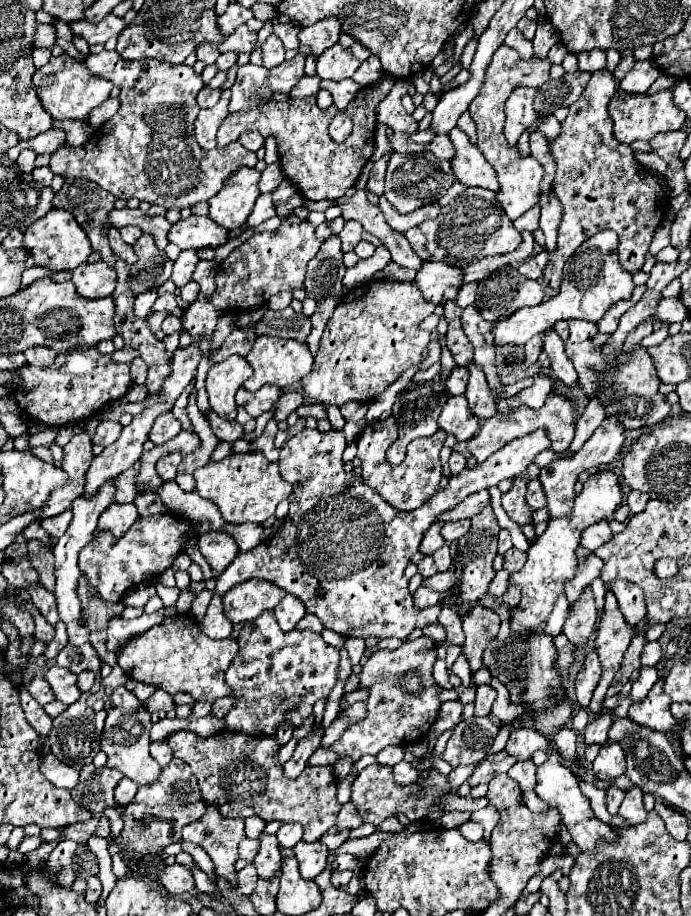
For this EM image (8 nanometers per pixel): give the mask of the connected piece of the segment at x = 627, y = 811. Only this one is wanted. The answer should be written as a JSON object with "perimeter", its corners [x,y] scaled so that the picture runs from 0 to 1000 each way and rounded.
{"perimeter":[[[918,860],[906,865],[906,871],[894,884],[894,891],[900,891],[909,900],[926,900],[935,895],[935,884],[929,878],[929,862]]]}

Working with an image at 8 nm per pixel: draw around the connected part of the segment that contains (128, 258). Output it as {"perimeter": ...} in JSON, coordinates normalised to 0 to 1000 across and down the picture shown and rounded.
{"perimeter":[[[159,251],[156,262],[159,262],[159,271],[162,271],[162,275],[165,275],[171,282],[177,282],[177,284],[185,286],[185,288],[194,288],[194,286],[197,286],[197,277],[194,277],[191,269],[185,269],[185,266],[174,260],[171,251]]]}

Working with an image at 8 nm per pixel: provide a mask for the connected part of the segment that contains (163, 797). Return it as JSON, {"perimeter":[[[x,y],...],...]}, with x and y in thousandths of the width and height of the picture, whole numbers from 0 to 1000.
{"perimeter":[[[249,828],[246,834],[234,841],[232,849],[217,858],[205,858],[191,876],[205,876],[211,880],[234,880],[284,878],[295,873],[275,836],[269,836],[269,832],[263,832],[260,828]]]}

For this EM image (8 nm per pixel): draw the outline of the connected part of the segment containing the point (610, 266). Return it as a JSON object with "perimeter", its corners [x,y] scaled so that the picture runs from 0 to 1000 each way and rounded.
{"perimeter":[[[886,251],[865,253],[863,258],[851,260],[834,275],[825,279],[825,284],[816,288],[816,299],[813,299],[813,312],[810,319],[779,332],[779,334],[761,334],[738,343],[738,347],[712,352],[712,362],[715,362],[715,378],[755,378],[776,365],[793,360],[802,356],[808,349],[822,349],[822,347],[842,347],[851,352],[865,352],[874,341],[894,328],[912,325],[918,317],[915,299],[900,295],[894,286],[894,275],[891,275],[894,260]]]}

